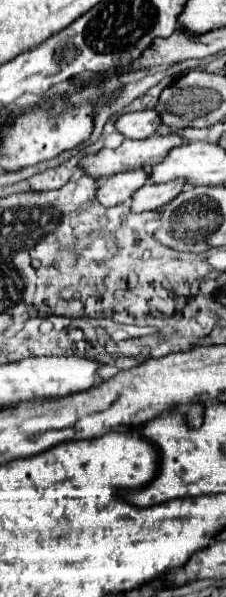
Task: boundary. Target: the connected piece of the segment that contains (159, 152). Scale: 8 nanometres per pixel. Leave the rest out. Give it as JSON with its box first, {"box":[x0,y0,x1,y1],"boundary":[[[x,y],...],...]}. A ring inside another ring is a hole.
{"box":[80,134,186,178],"boundary":[[[178,134],[150,136],[146,140],[124,140],[118,148],[102,148],[96,154],[88,154],[80,160],[80,170],[92,178],[106,178],[126,170],[148,168],[162,158],[172,146],[180,146],[186,140]]]}

